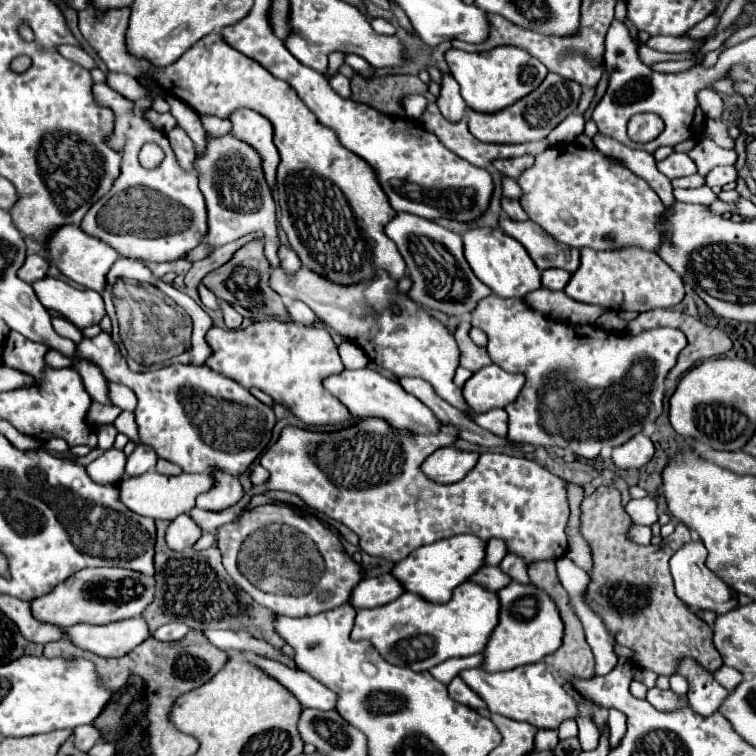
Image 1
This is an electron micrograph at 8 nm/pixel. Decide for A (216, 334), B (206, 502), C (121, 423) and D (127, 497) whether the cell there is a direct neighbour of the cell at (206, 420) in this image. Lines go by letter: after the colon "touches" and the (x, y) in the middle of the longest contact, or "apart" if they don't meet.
A: touches (227, 377)
B: touches (225, 473)
C: touches (137, 427)
D: touches (197, 473)

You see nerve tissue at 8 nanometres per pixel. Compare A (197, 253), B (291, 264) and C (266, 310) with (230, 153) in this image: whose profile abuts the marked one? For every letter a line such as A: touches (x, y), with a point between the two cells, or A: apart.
A: touches (209, 245)
B: touches (278, 255)
C: touches (264, 254)

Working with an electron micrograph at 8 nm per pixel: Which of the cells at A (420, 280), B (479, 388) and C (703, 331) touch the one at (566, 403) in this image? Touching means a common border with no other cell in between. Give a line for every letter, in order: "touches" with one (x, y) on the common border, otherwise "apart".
A: touches (477, 304)
B: touches (512, 372)
C: touches (660, 327)

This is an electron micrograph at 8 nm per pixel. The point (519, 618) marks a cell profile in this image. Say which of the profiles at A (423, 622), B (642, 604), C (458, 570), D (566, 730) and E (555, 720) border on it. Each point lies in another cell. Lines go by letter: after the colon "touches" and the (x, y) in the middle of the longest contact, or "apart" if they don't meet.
A: touches (496, 625)
B: apart
C: apart
D: apart
E: touches (509, 669)

